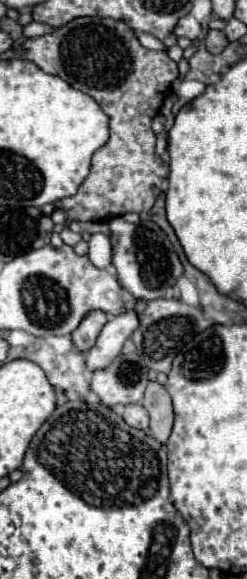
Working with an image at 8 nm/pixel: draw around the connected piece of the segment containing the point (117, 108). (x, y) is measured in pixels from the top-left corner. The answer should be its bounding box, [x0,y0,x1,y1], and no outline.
[25,17,179,225]

